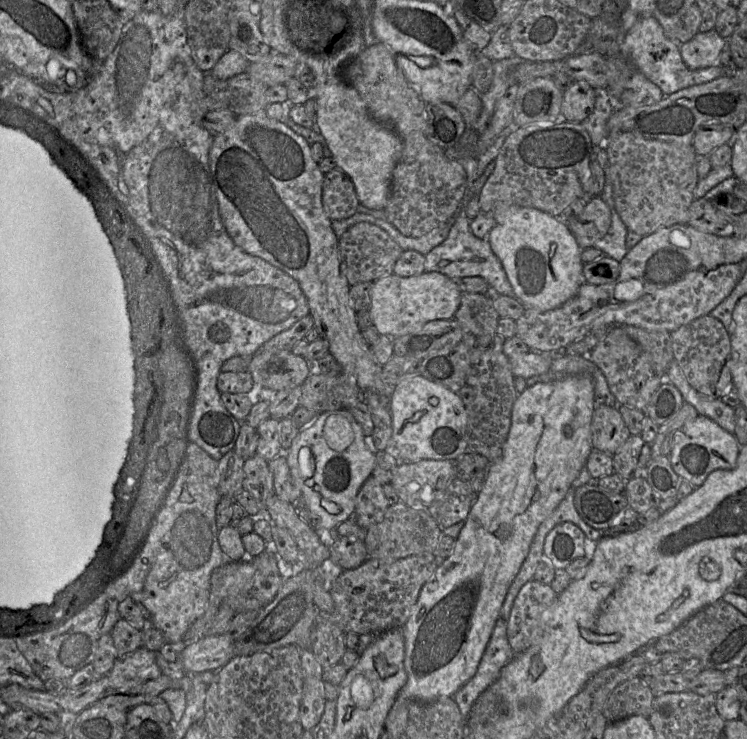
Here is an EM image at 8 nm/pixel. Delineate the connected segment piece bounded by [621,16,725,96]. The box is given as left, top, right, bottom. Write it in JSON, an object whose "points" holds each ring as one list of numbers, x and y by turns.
{"points":[[644,16,624,34,621,55,647,79,656,84,664,96,725,75,725,70,720,65,697,70,689,69,681,56,680,45,677,41,667,37,663,27,654,16]]}

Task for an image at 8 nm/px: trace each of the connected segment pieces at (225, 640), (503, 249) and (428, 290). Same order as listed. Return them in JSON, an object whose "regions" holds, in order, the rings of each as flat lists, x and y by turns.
{"regions":[[[223,633,188,642,179,654,178,664,185,673,218,671,234,657,234,640]],[[497,204,492,212,495,226,488,235,493,253,500,260,525,309,548,311,573,298,585,283,582,248,565,222,535,208]],[[439,272,410,277,392,273,373,282,369,313,378,333,394,339,418,331,429,321,453,319,461,295,454,280]]]}

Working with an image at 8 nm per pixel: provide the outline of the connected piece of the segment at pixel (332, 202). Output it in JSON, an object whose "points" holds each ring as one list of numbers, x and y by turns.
{"points":[[335,167,324,175,322,206,330,220,351,217,359,204,353,182,341,169]]}

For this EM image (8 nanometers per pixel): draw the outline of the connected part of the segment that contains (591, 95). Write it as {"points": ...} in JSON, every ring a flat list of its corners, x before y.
{"points":[[575,81,564,91,561,117,569,122,583,123,594,111,595,89,586,81]]}

